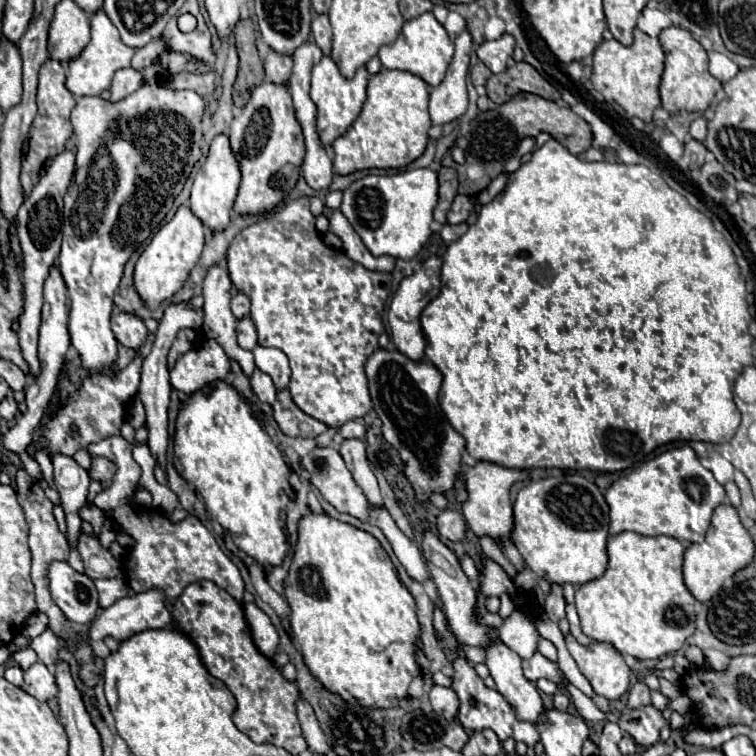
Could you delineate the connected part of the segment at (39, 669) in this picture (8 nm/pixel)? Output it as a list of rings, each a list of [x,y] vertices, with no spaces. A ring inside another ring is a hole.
[[[35,662],[27,672],[25,672],[25,684],[23,690],[31,696],[35,696],[39,702],[47,702],[57,696],[59,688],[55,686],[55,676],[47,670],[43,662]]]

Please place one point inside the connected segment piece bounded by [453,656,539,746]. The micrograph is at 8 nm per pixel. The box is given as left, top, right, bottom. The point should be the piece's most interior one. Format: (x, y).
(481, 707)

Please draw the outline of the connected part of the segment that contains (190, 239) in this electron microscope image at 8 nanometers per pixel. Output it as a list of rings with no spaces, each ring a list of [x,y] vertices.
[[[179,208],[173,216],[171,222],[167,222],[147,244],[143,254],[139,256],[135,264],[135,290],[143,298],[143,304],[149,310],[155,310],[161,302],[173,298],[173,294],[185,284],[189,272],[197,264],[201,250],[205,242],[205,226],[201,220],[189,210],[189,208]]]

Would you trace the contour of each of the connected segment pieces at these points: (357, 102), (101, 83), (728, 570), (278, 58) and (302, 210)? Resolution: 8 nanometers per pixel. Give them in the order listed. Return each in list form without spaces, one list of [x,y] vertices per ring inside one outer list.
[[[323,56],[321,62],[313,66],[313,72],[311,72],[311,100],[317,106],[317,132],[319,132],[319,138],[321,138],[323,146],[333,144],[333,140],[339,138],[341,134],[345,134],[347,128],[355,122],[355,118],[359,116],[359,112],[363,108],[363,102],[365,102],[367,80],[369,80],[369,72],[367,72],[365,66],[359,68],[355,72],[355,76],[349,80],[339,72],[337,64],[329,56]]]
[[[103,10],[95,12],[91,16],[91,42],[85,46],[85,50],[81,52],[79,58],[75,58],[67,64],[67,88],[77,98],[81,98],[81,96],[99,96],[103,90],[111,88],[115,72],[131,64],[133,54],[135,54],[135,50],[121,42],[119,32],[115,30],[115,26],[107,18],[107,14]]]
[[[719,504],[713,510],[711,526],[707,530],[707,536],[701,544],[691,544],[685,550],[685,560],[683,560],[683,578],[689,588],[689,592],[701,600],[707,602],[713,594],[717,594],[725,582],[727,576],[733,576],[737,570],[745,568],[755,554],[753,540],[749,532],[743,528],[735,506],[731,504]]]
[[[271,52],[265,60],[265,78],[269,82],[287,86],[289,78],[291,78],[291,66],[293,66],[293,60],[289,56],[281,56],[281,54]]]
[[[297,198],[291,202],[285,202],[281,208],[277,208],[275,212],[267,214],[263,220],[259,220],[257,224],[241,230],[235,240],[229,246],[227,252],[227,270],[229,270],[229,278],[233,282],[233,286],[245,294],[251,300],[251,312],[249,318],[255,324],[255,330],[259,334],[259,344],[261,346],[273,346],[279,348],[287,354],[289,364],[291,364],[291,384],[289,384],[289,394],[293,398],[293,402],[309,416],[313,416],[315,420],[325,422],[331,428],[341,428],[345,422],[355,420],[365,416],[371,410],[371,398],[369,398],[369,390],[367,390],[367,378],[365,378],[365,362],[367,358],[379,348],[377,338],[379,334],[385,330],[383,326],[383,310],[385,310],[385,302],[389,298],[389,286],[391,286],[391,274],[389,272],[371,272],[367,268],[363,268],[361,264],[355,264],[353,260],[349,260],[345,256],[345,252],[337,252],[331,246],[325,246],[323,238],[319,236],[319,232],[315,230],[315,216],[309,210],[309,198]]]

